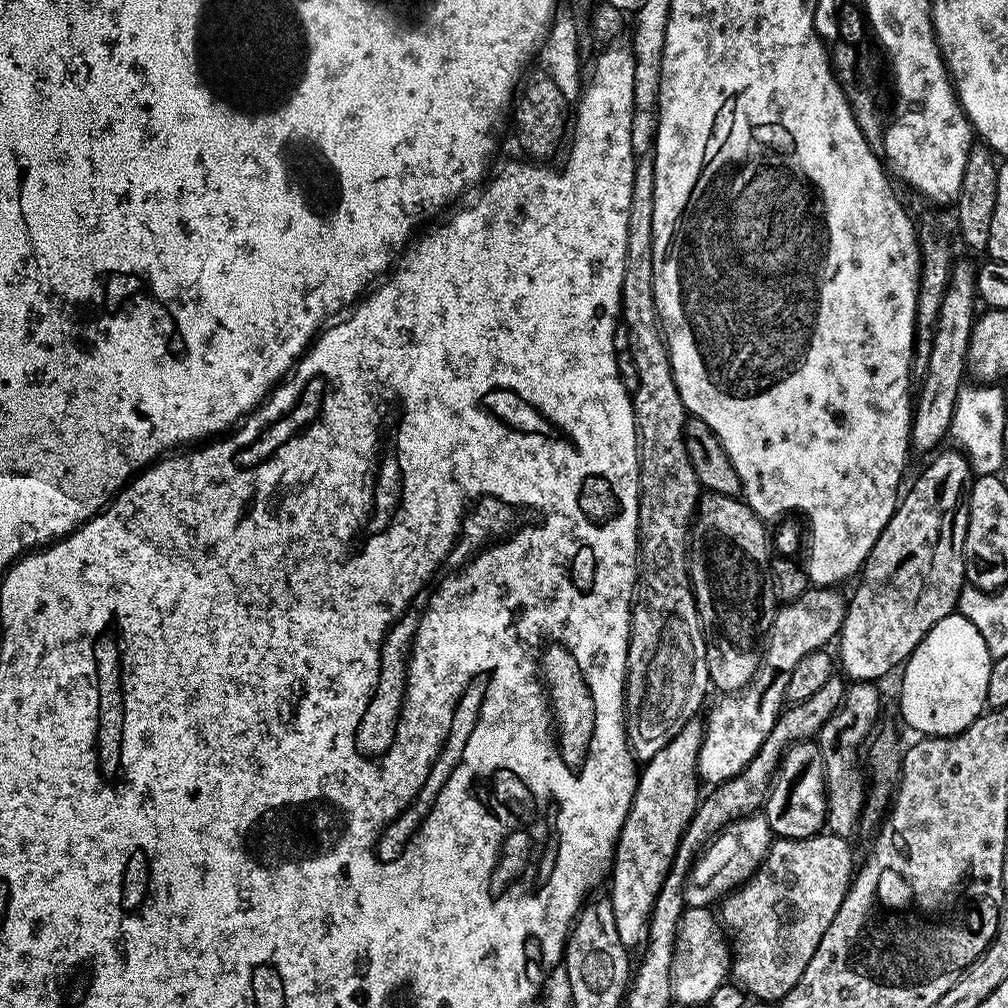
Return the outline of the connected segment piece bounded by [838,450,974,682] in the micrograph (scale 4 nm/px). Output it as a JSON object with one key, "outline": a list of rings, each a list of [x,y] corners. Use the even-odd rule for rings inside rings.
{"outline":[[[960,450],[953,451],[954,452],[941,451],[929,459],[933,460],[929,462],[928,469],[913,482],[912,489],[910,489],[909,492],[907,489],[907,491],[899,497],[896,505],[896,513],[890,518],[890,522],[886,522],[886,526],[882,530],[878,542],[874,542],[868,559],[864,561],[864,567],[858,576],[860,585],[857,586],[856,593],[850,596],[850,599],[847,601],[844,609],[844,621],[840,627],[840,635],[838,637],[838,645],[840,644],[838,664],[839,667],[840,664],[844,667],[845,674],[843,673],[843,675],[847,677],[849,681],[880,682],[880,679],[882,679],[891,668],[899,669],[901,665],[903,665],[910,653],[920,645],[922,638],[934,625],[942,622],[942,618],[946,618],[950,613],[957,611],[960,603],[960,591],[966,586],[964,578],[964,543],[966,542],[966,526],[968,525],[968,497],[966,493],[974,479],[974,473],[963,452]]]}

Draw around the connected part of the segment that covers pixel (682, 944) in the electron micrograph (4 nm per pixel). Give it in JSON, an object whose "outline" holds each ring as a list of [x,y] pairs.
{"outline":[[[685,907],[676,937],[676,952],[672,955],[672,999],[680,1004],[704,1004],[712,999],[714,990],[730,976],[730,944],[720,933],[722,924],[705,908]]]}

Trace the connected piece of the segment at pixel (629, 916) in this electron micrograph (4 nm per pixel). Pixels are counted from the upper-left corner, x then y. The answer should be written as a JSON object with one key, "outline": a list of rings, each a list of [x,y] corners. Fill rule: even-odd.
{"outline":[[[694,719],[682,726],[682,730],[674,734],[674,738],[670,738],[670,742],[666,742],[666,746],[662,746],[654,758],[646,761],[636,781],[636,793],[620,837],[616,839],[610,869],[614,926],[618,926],[618,938],[622,938],[624,947],[629,950],[635,949],[635,944],[639,945],[645,939],[652,906],[701,799],[702,792],[696,789],[696,760],[703,741],[704,724]]]}

